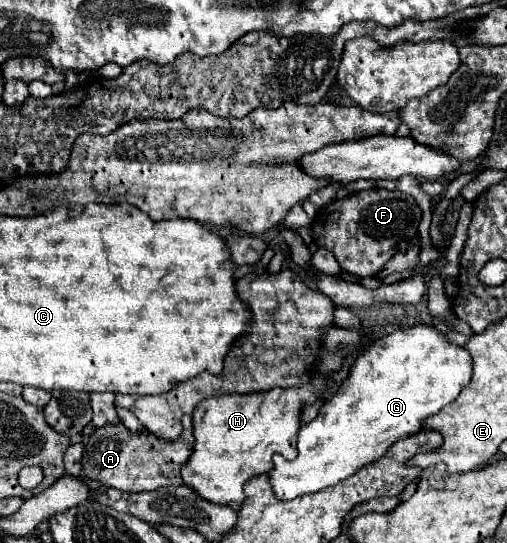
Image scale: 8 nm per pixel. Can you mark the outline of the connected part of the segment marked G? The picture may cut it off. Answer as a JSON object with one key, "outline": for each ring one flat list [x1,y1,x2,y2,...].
{"outline":[[434,325,410,327,404,331,394,331,392,335,374,341,352,365,350,377,340,385,338,393,324,403,314,423,300,429,300,453,294,461,286,461,274,455,274,469,268,473,274,493,282,501,294,497,316,493,342,479,354,475,360,467,378,461,398,439,416,435,424,421,438,413,444,405,452,403,472,379,472,357,466,347,448,341]]}

